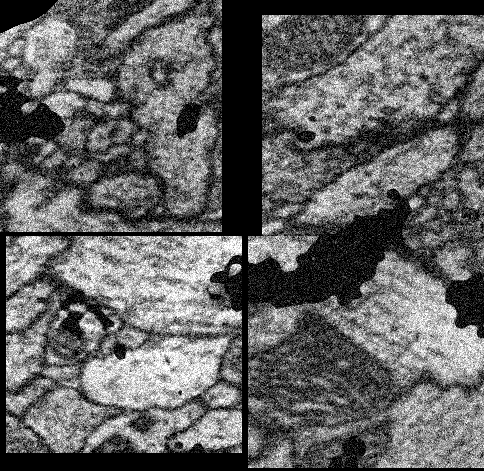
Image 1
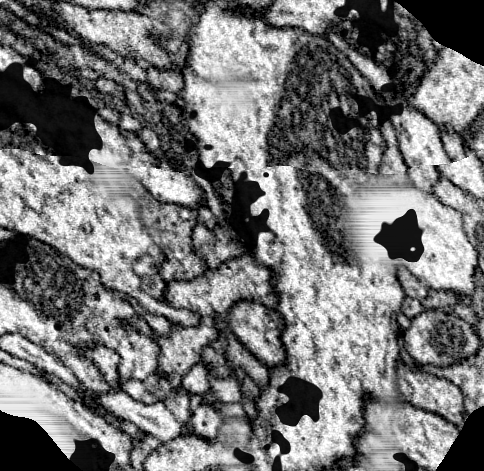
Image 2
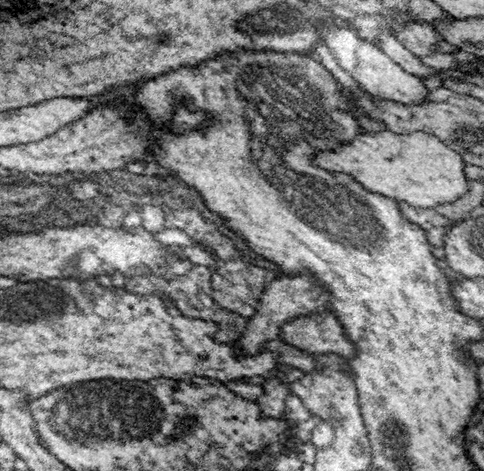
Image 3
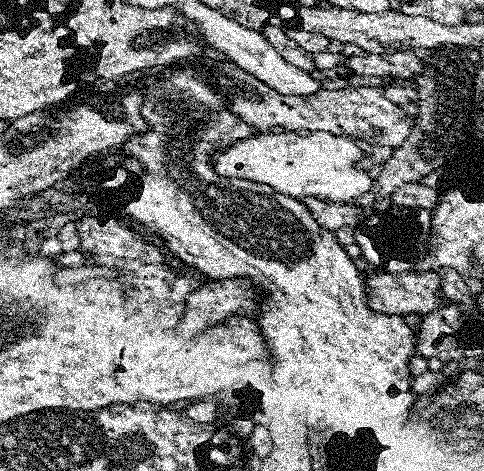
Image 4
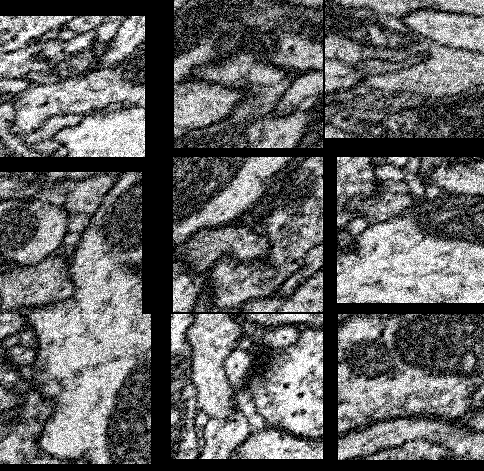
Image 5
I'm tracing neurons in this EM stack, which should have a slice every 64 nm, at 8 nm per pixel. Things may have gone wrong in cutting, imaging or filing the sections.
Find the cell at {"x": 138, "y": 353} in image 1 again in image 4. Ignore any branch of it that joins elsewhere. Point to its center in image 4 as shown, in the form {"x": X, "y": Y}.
{"x": 322, "y": 166}

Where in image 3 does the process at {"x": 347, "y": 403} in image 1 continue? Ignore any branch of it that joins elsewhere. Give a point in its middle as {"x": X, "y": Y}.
{"x": 269, "y": 113}

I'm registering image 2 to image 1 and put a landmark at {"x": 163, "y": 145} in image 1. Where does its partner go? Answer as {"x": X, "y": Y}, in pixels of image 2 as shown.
{"x": 203, "y": 325}

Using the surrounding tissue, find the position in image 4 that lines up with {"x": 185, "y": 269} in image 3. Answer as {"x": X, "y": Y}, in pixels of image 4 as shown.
{"x": 102, "y": 290}

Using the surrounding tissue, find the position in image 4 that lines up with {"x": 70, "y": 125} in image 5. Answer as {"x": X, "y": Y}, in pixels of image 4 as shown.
{"x": 334, "y": 137}

